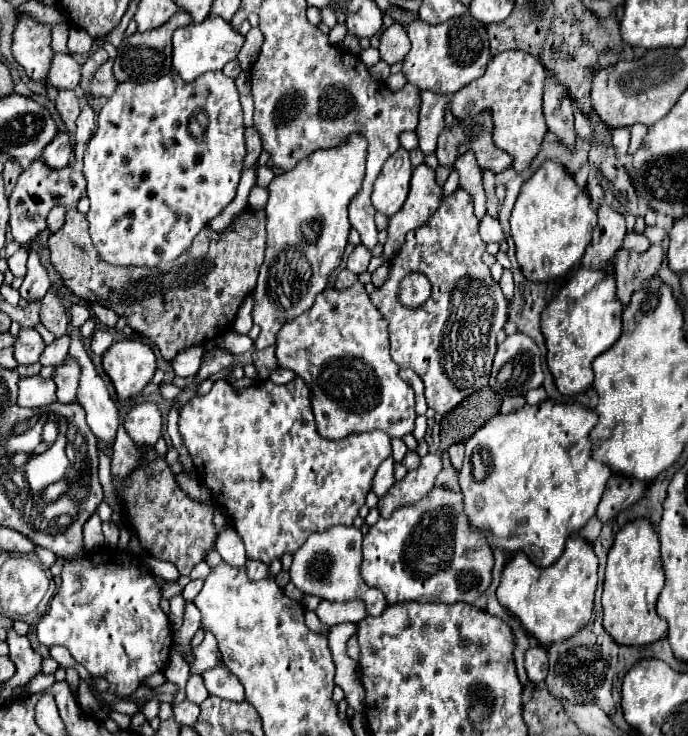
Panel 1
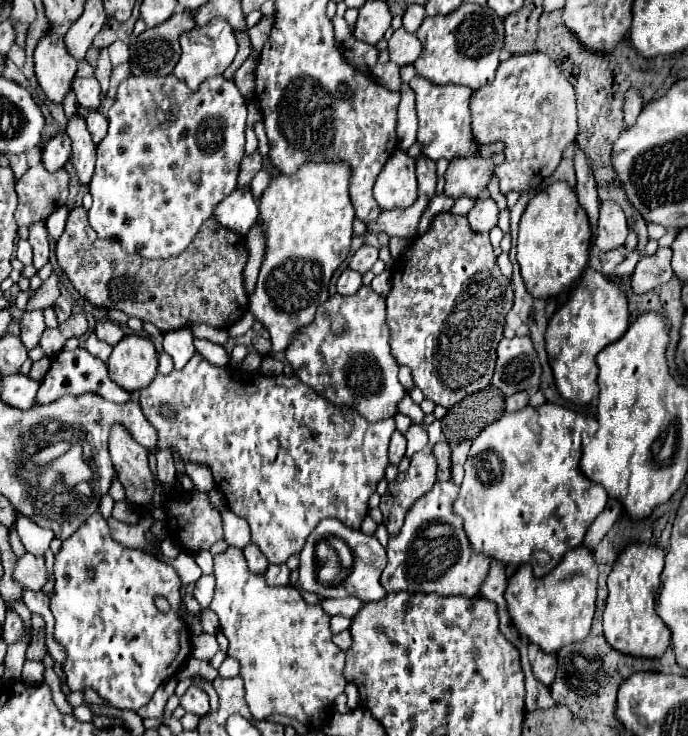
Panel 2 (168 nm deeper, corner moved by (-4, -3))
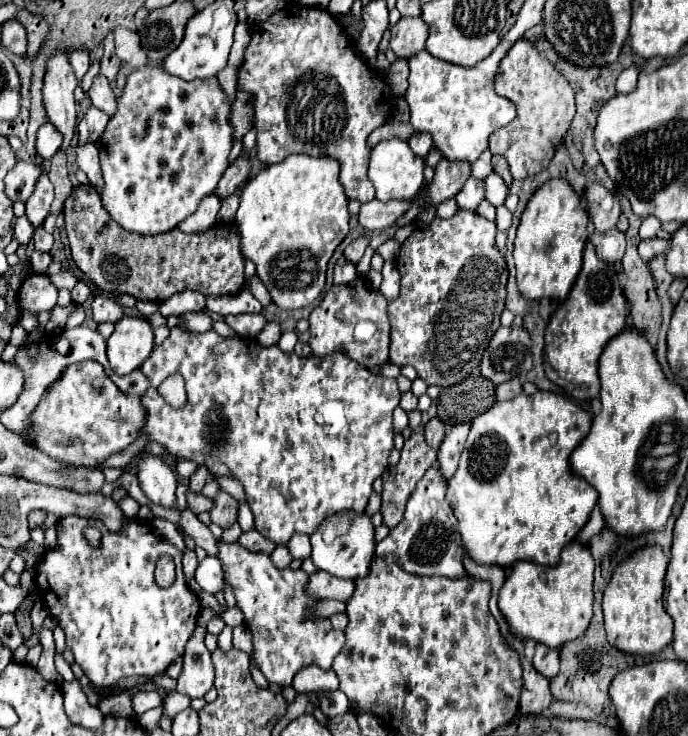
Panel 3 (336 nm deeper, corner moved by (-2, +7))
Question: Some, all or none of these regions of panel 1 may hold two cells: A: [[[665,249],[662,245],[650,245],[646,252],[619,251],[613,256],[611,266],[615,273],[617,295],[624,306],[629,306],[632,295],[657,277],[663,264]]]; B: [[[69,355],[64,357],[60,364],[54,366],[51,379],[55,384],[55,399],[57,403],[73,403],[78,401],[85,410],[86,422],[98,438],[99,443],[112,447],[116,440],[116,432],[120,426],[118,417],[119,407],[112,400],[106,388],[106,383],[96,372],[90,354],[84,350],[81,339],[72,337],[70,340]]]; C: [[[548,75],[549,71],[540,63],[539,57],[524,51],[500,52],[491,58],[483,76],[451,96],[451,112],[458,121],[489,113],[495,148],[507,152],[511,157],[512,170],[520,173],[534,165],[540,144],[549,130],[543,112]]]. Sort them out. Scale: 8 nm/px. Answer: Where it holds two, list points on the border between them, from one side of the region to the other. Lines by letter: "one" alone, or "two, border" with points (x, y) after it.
A: one
B: two, border (69, 355), (74, 357), (80, 365), (77, 400)
C: one

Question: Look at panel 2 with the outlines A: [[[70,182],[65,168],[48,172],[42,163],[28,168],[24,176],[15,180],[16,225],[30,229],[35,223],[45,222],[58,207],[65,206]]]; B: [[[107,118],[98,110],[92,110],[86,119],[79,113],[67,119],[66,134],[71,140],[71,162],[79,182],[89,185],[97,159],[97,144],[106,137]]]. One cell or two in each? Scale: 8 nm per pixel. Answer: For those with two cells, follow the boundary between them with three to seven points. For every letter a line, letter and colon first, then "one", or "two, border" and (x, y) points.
A: one
B: two, border (85, 119), (87, 131), (96, 144)

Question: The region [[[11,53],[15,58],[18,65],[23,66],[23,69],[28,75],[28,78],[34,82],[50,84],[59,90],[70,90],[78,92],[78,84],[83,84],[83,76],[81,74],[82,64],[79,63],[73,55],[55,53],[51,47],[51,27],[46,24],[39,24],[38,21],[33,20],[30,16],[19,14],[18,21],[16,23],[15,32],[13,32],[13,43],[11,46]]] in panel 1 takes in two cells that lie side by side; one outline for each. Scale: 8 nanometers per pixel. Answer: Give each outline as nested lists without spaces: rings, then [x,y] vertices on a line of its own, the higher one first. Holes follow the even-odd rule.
[[[19,14],[15,32],[13,32],[11,53],[13,53],[13,58],[15,58],[16,63],[23,66],[23,69],[30,80],[44,83],[44,85],[48,84],[49,71],[55,54],[51,47],[50,26],[39,24],[39,22],[33,20],[32,17]]]
[[[55,53],[48,76],[48,83],[59,90],[78,92],[78,84],[83,84],[82,64],[73,55]]]

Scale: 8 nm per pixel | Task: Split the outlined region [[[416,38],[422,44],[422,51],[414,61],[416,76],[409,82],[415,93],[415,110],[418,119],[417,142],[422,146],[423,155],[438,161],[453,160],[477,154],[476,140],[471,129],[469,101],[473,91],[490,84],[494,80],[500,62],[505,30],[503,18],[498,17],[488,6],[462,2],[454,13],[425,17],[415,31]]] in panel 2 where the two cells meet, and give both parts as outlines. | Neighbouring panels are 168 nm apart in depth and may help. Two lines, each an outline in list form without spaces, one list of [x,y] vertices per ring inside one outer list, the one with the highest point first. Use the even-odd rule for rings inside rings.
[[[462,2],[454,13],[425,17],[415,31],[422,51],[414,61],[416,75],[437,85],[462,85],[476,91],[494,80],[500,62],[505,30],[503,18],[488,6]]]
[[[418,75],[409,82],[409,85],[415,93],[415,110],[418,119],[417,142],[422,146],[423,155],[432,161],[438,161],[477,154],[469,109],[473,89],[453,84],[437,85]]]

